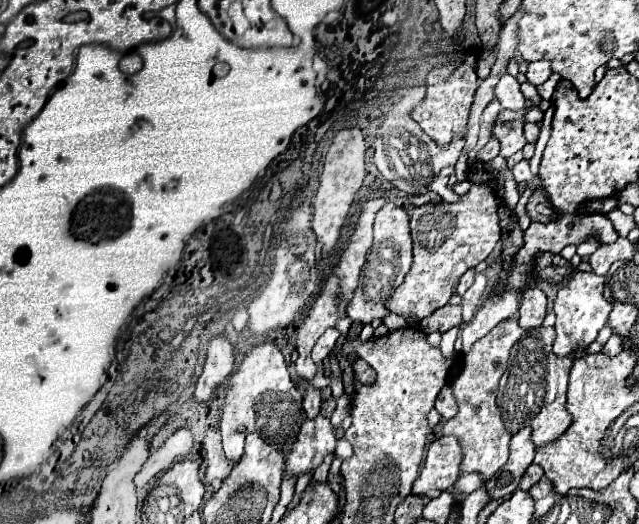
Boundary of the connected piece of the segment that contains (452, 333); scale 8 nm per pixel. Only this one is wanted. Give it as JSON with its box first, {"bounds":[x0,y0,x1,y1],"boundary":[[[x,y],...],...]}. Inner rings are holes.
{"bounds":[439,326,459,358],"boundary":[[[455,326],[455,328],[447,330],[447,332],[443,332],[443,338],[441,338],[441,346],[439,346],[439,348],[441,348],[441,352],[443,352],[445,358],[455,352],[455,350],[453,350],[453,344],[455,344],[457,334],[459,334],[459,326]]]}

